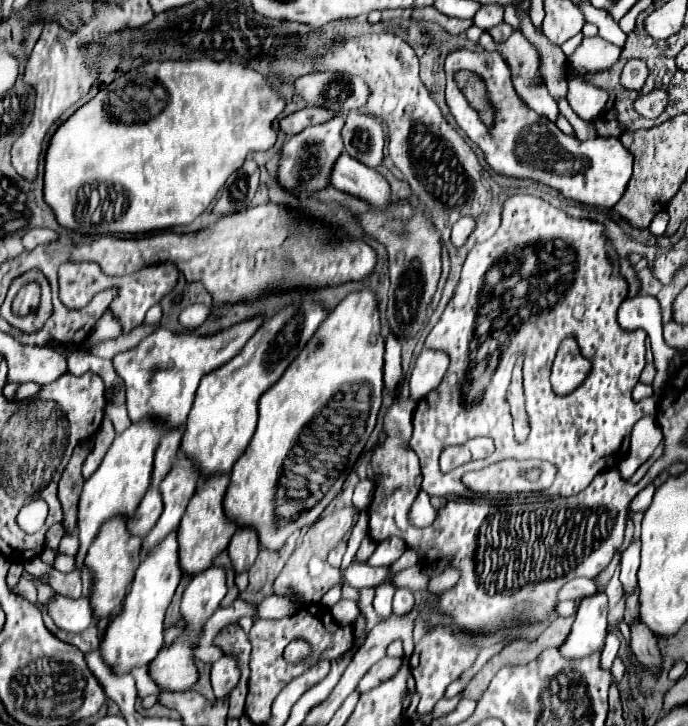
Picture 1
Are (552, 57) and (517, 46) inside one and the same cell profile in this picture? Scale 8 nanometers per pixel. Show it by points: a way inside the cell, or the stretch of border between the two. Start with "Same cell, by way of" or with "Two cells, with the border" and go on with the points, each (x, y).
Two cells, with the border (522, 31), (523, 36), (540, 50), (542, 58), (540, 71), (542, 71), (544, 85), (546, 85), (549, 94), (557, 101)

